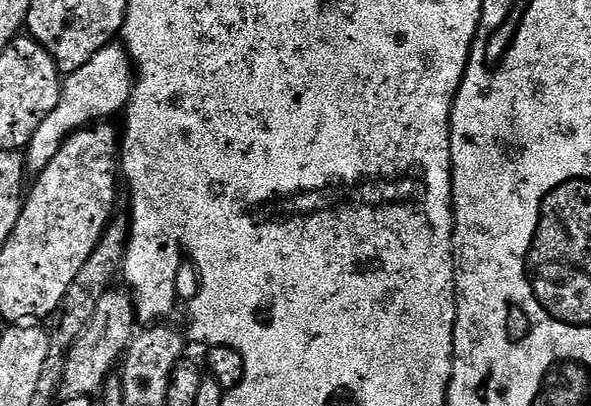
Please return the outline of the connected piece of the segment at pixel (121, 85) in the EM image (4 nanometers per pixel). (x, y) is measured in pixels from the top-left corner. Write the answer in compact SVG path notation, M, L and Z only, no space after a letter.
M120 43L107 45L98 51L98 55L94 55L94 59L90 59L90 63L67 74L60 87L58 107L50 110L42 127L34 133L31 143L26 147L27 168L39 175L58 155L64 141L72 134L97 123L107 122L115 113L123 114L128 108L128 102L132 100L133 88L134 62L128 49Z

